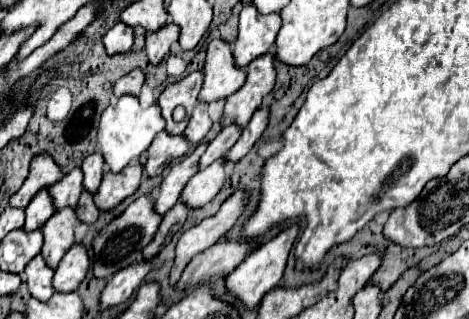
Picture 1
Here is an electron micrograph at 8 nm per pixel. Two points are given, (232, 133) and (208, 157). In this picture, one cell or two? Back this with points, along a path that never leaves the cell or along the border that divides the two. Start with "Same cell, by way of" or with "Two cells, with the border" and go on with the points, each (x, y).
Same cell, by way of (222, 138)

